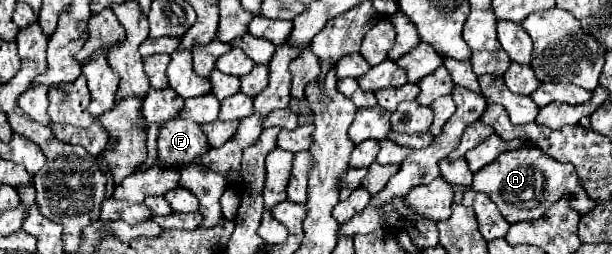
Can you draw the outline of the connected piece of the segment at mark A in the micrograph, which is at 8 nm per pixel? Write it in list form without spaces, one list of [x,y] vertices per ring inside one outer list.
[[[520,147],[514,151],[504,151],[494,163],[474,173],[472,189],[486,193],[498,205],[500,213],[508,223],[540,219],[556,201],[566,195],[570,197],[570,207],[580,215],[588,215],[596,207],[596,203],[588,201],[588,193],[584,191],[584,187],[580,187],[572,163],[558,163],[544,155],[538,147]]]

